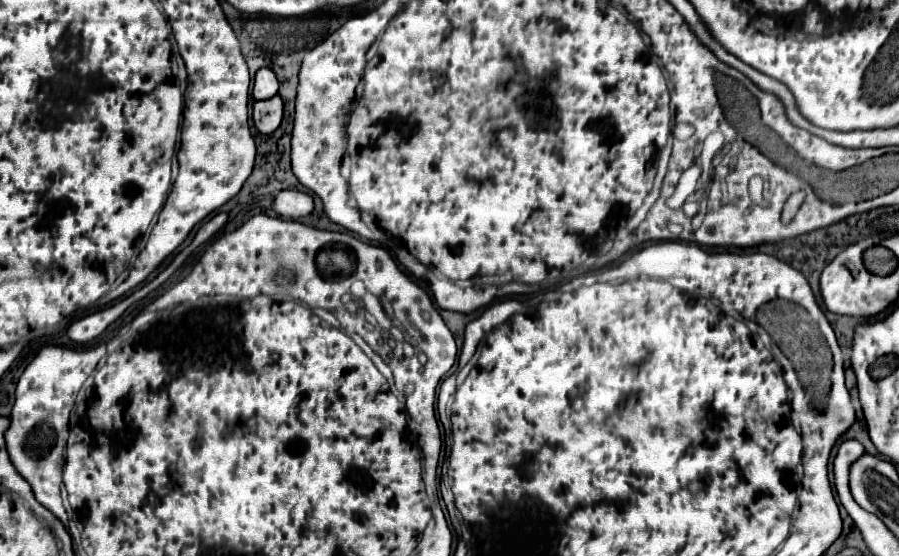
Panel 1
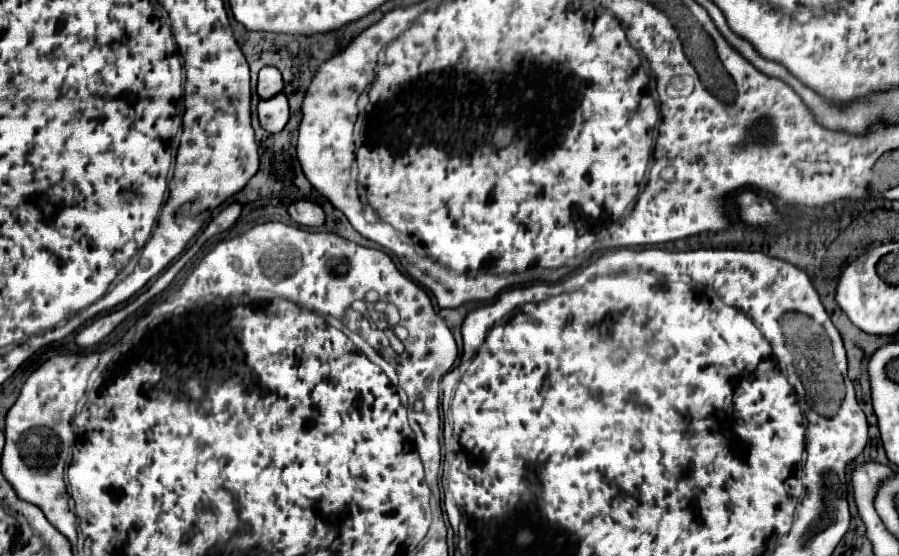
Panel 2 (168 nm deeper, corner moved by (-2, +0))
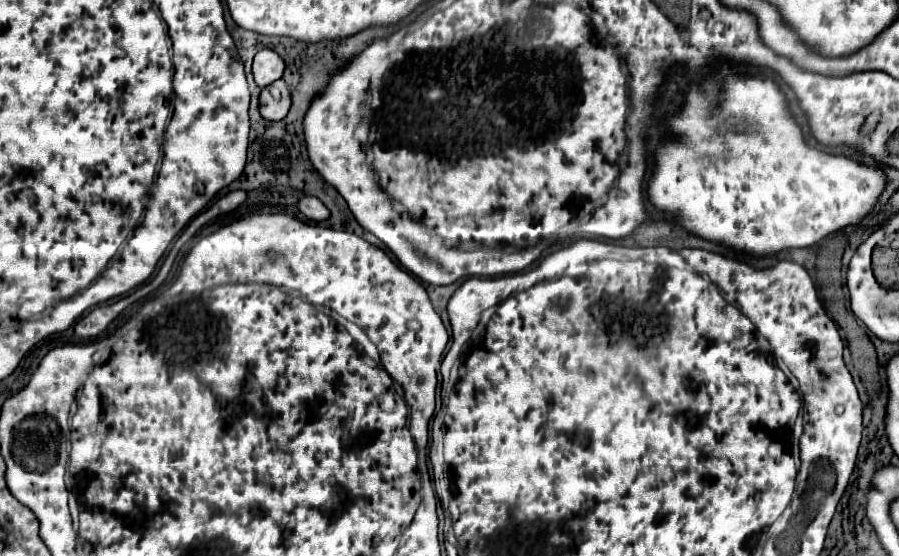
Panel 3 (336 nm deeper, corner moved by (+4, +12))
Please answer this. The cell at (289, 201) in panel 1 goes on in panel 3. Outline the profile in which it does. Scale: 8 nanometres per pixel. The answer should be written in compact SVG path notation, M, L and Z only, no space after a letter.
M305 195L305 197L299 199L297 207L299 207L299 211L301 211L307 219L313 219L313 221L323 221L323 219L329 217L329 209L327 209L317 197Z

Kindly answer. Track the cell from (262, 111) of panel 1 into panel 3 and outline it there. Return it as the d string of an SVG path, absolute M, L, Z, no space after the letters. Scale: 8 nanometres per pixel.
M283 79L271 83L259 93L259 113L267 121L281 121L291 107L289 89Z

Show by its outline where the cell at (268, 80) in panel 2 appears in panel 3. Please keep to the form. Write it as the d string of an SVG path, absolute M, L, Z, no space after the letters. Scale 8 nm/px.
M271 49L259 51L253 59L253 79L259 87L267 87L273 81L281 79L283 69L285 69L283 59L277 53L273 53Z

